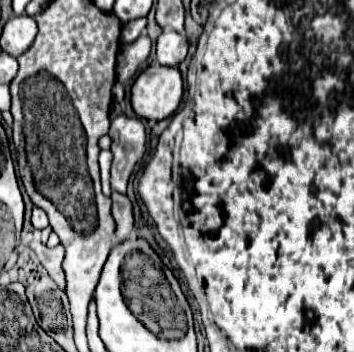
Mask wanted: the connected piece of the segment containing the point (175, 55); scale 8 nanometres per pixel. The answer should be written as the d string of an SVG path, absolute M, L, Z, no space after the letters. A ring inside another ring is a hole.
M165 28L157 38L157 60L163 66L179 66L179 62L187 56L187 36L179 34L171 28Z

